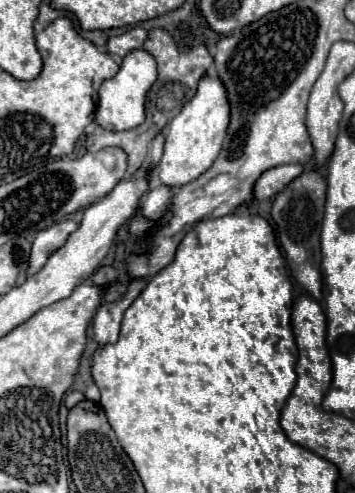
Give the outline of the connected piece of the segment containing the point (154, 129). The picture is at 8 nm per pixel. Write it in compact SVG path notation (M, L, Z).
M152 29L148 41L144 43L144 49L152 53L152 57L158 63L158 79L152 85L150 93L148 93L148 101L146 101L146 121L130 131L120 131L120 133L110 133L104 131L100 127L96 127L96 131L92 135L88 135L88 149L90 151L98 151L106 145L118 145L128 153L128 175L132 175L134 171L138 171L144 163L144 157L148 153L148 143L162 133L162 129L166 127L166 123L178 115L178 111L196 95L198 83L200 79L208 73L208 69L212 67L214 59L210 57L210 53L206 51L204 45L198 47L190 47L190 51L180 53L178 51L178 43L170 37L170 33L162 31L162 29Z

